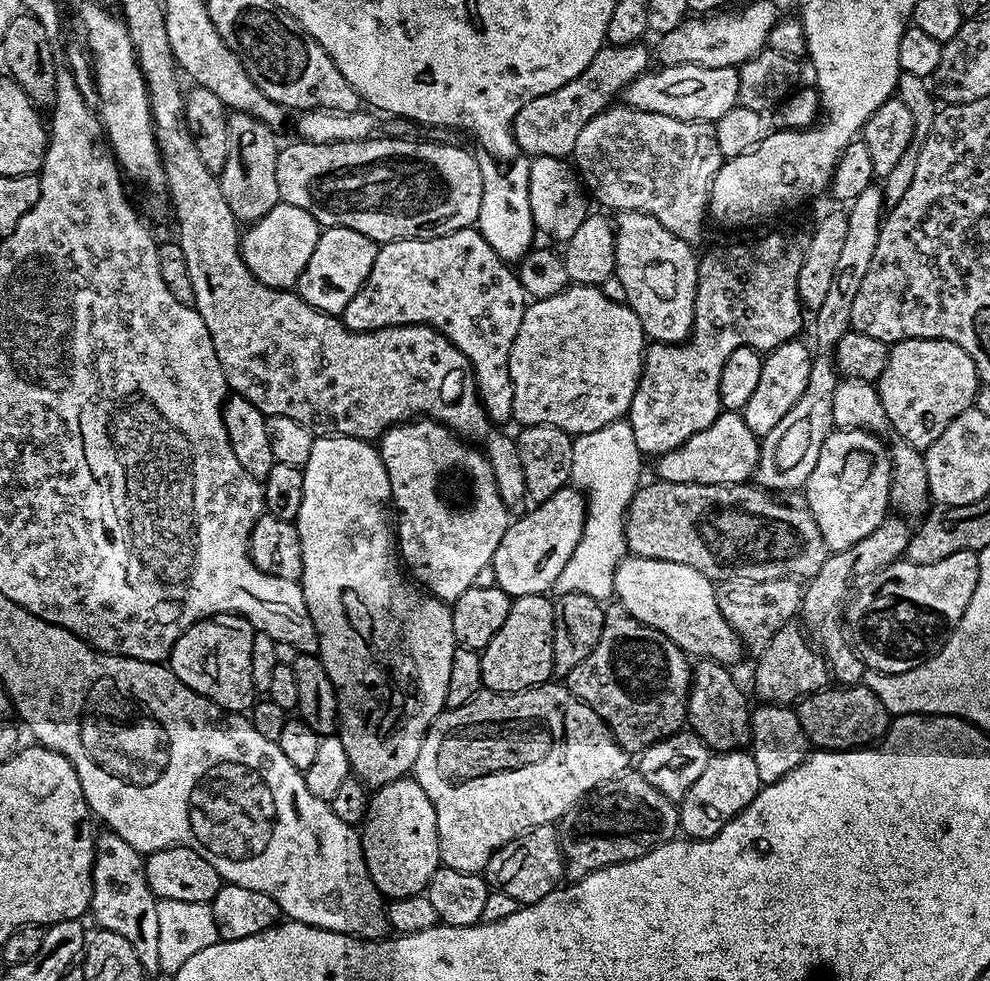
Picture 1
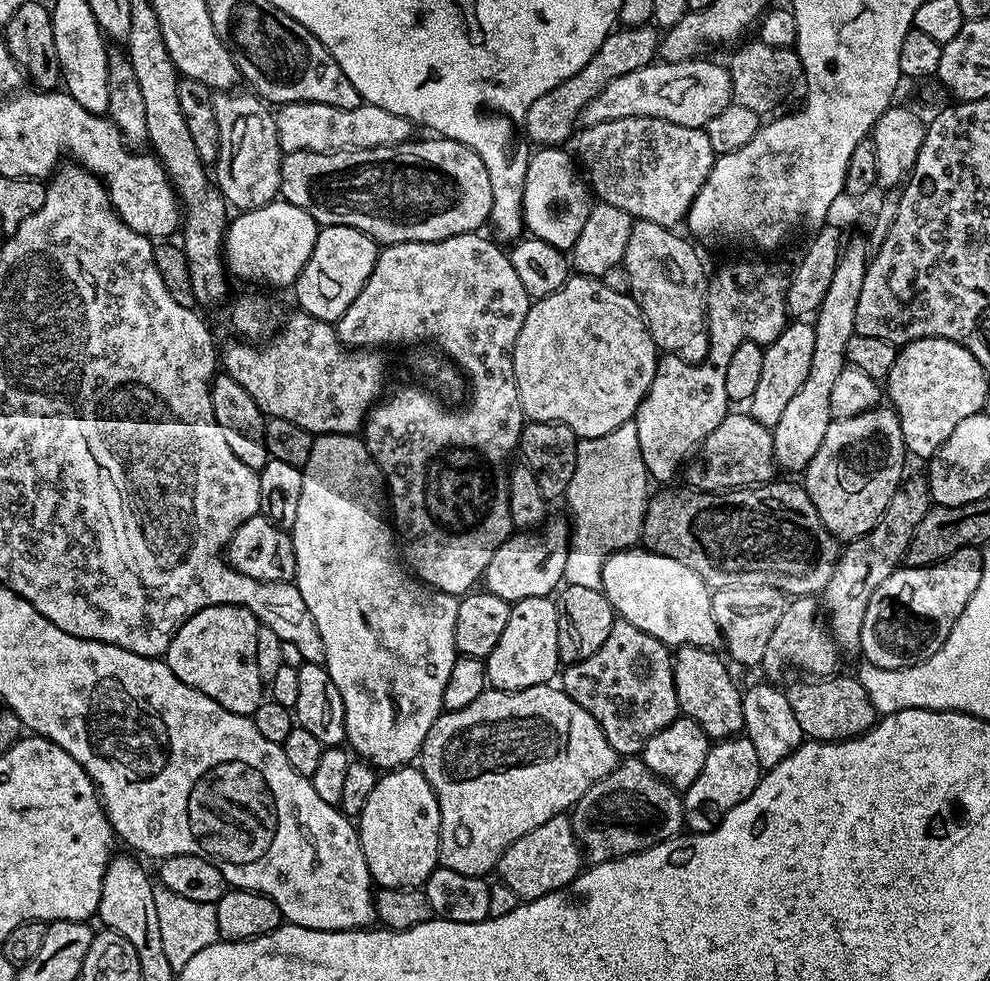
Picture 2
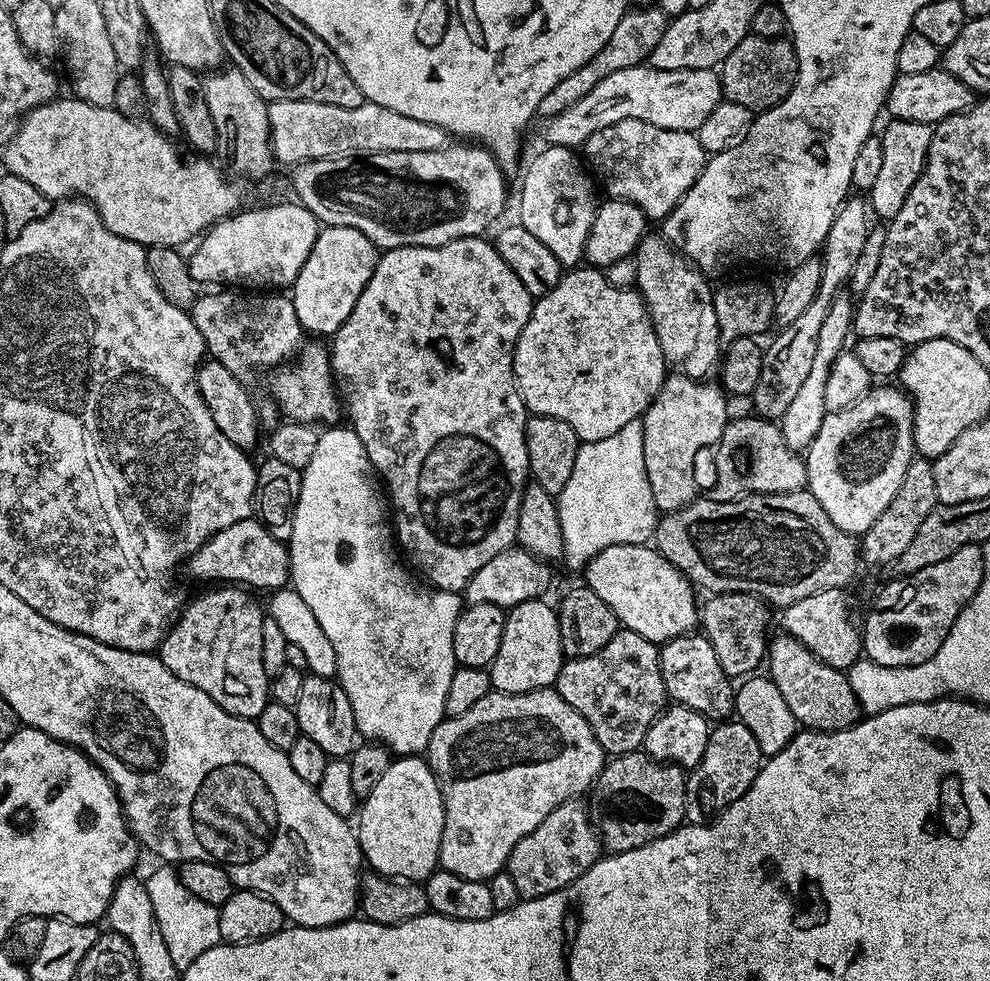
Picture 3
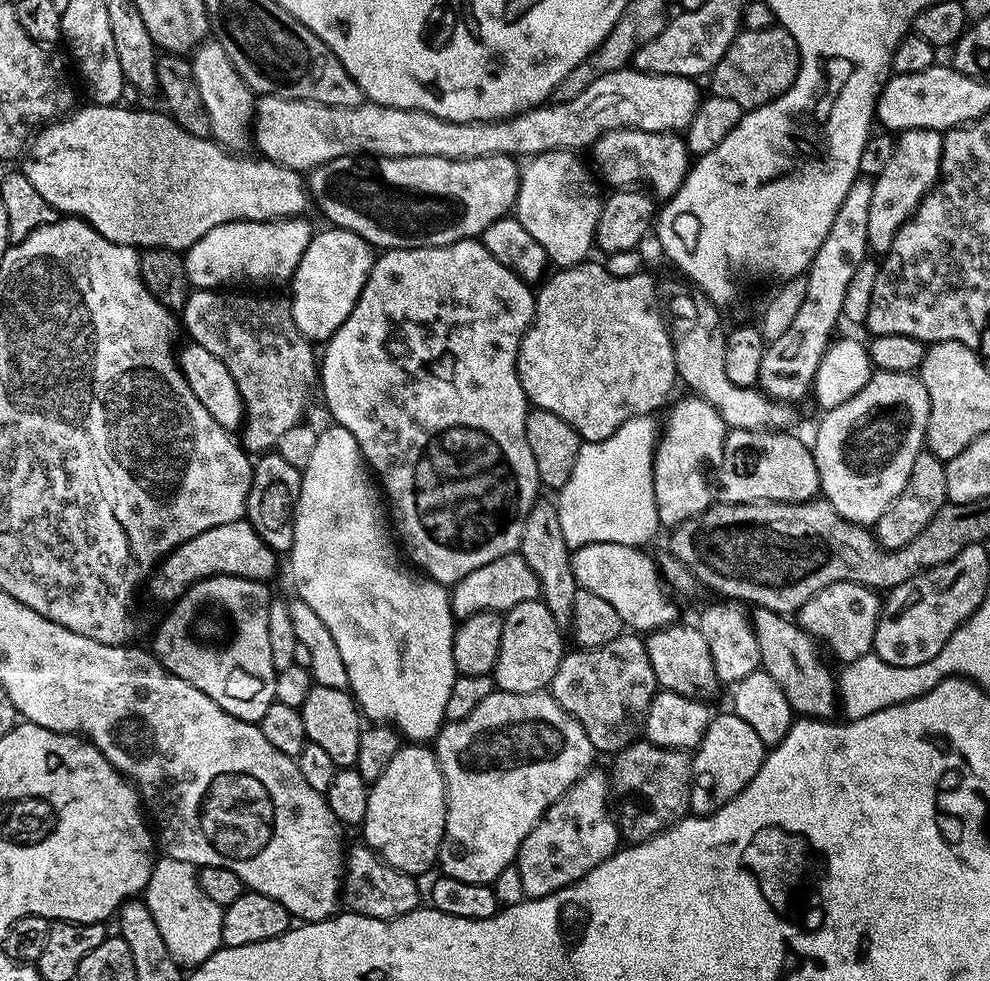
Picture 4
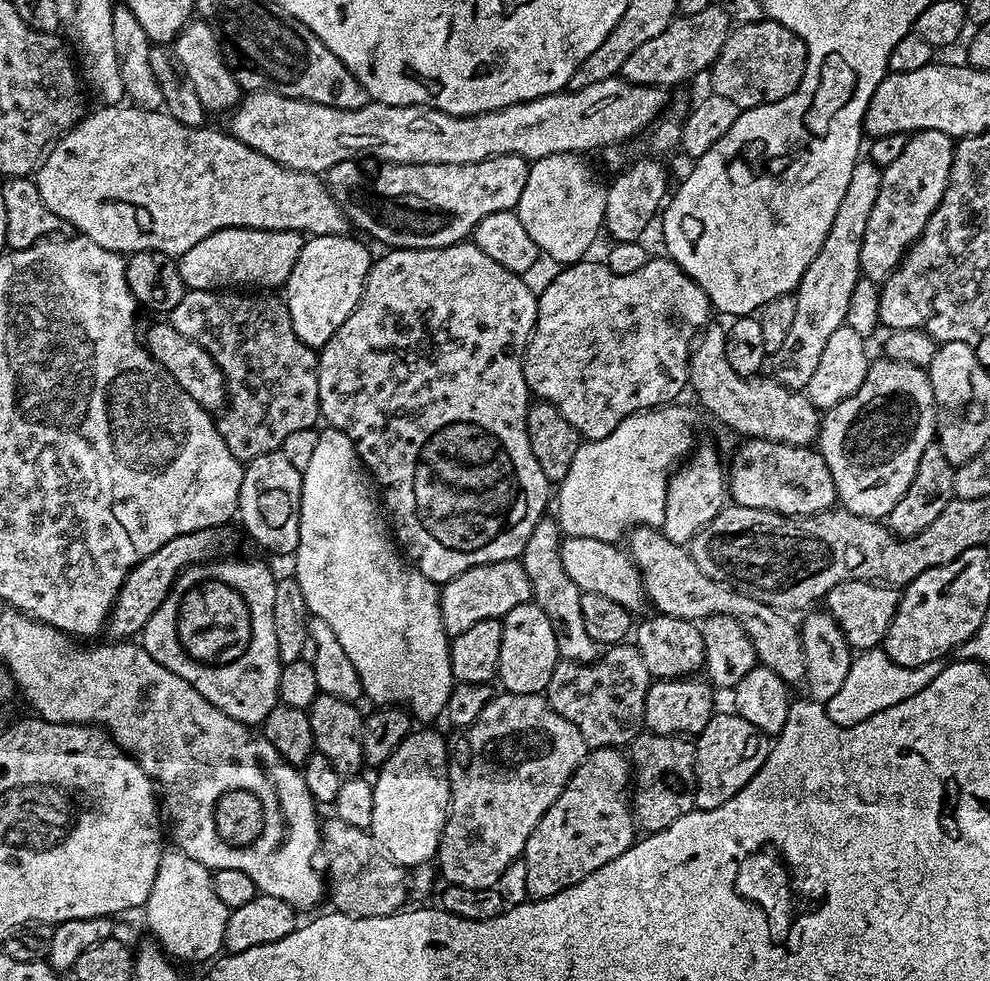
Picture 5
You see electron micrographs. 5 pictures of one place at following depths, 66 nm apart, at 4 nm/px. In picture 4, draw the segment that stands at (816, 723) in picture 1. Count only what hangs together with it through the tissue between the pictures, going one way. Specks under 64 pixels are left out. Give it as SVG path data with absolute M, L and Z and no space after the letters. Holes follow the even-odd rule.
M753 607L750 612L752 628L758 638L760 668L774 682L778 682L786 702L790 702L793 713L804 718L828 720L838 712L838 680L824 665L820 652L816 649L817 641L809 636L795 619L785 613Z

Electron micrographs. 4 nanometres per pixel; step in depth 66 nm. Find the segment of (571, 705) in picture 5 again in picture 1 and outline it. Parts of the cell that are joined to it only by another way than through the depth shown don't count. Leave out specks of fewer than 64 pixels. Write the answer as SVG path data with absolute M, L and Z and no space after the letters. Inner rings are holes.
M618 602L605 607L602 634L598 646L566 677L566 687L612 732L612 737L629 754L639 754L654 742L681 731L688 719L688 692L692 688L692 668L689 657L666 634L638 622Z

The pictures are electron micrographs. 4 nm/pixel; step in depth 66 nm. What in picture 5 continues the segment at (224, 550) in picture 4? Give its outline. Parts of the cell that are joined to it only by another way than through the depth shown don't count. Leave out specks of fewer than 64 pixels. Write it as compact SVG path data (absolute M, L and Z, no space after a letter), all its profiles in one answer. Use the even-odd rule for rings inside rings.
M227 527L207 528L206 530L194 530L190 534L178 534L178 538L170 538L166 546L158 546L154 554L142 558L138 566L126 574L122 586L118 590L118 598L114 602L112 612L108 615L106 632L113 641L124 642L129 638L136 638L143 633L146 622L162 606L166 594L170 594L172 584L188 568L194 564L211 562L221 555L220 552L228 544Z

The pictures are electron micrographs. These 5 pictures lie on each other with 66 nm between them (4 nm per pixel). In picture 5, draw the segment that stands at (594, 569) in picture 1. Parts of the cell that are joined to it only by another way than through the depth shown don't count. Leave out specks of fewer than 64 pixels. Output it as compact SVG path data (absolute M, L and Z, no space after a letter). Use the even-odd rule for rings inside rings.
M661 406L647 412L636 412L627 416L610 434L606 434L606 438L581 443L578 454L574 454L570 474L559 481L560 493L554 496L554 516L565 537L598 538L611 544L617 539L615 536L623 537L637 526L660 528L663 525L668 478L693 451L692 427L696 424L696 416L690 409L676 407Z

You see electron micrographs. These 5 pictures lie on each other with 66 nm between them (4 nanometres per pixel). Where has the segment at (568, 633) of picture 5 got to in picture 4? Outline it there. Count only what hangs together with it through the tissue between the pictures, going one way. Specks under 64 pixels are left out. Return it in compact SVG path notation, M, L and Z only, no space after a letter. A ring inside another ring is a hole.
M537 499L526 518L526 526L522 526L522 542L518 554L527 562L530 570L534 570L540 583L539 599L543 600L550 614L554 614L554 622L568 626L572 622L574 594L578 591L578 585L574 578L570 549L562 534L562 518L558 518L555 503L551 499L544 499Z

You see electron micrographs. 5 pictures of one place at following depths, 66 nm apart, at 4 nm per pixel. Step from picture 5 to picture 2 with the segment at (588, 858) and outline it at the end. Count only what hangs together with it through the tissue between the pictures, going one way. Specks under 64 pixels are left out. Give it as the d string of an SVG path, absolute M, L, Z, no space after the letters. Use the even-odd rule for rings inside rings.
M561 814L542 822L530 834L522 834L518 842L514 842L502 854L502 858L494 869L499 883L510 886L521 901L537 900L546 894L567 888L582 871L582 853L580 844L572 829L572 821Z

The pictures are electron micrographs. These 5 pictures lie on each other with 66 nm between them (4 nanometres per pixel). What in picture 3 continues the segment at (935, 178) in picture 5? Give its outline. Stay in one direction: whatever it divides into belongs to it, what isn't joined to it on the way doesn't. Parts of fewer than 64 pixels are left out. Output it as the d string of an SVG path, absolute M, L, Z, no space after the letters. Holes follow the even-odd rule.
M909 120L887 121L884 132L879 133L882 142L882 167L878 173L878 179L874 182L870 193L870 208L873 213L881 216L884 222L893 220L902 210L902 202L906 202L906 196L918 182L922 170L926 166L926 154L930 150L933 125L922 122L910 122Z

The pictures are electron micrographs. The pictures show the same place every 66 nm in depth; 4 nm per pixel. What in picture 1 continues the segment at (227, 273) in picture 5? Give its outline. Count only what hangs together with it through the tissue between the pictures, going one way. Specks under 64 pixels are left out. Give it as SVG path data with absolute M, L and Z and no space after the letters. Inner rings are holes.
M278 203L266 218L247 225L240 237L240 253L254 278L271 288L292 290L299 285L302 270L306 270L306 262L310 262L310 254L314 254L314 246L318 246L322 226L306 210L298 210L298 206Z

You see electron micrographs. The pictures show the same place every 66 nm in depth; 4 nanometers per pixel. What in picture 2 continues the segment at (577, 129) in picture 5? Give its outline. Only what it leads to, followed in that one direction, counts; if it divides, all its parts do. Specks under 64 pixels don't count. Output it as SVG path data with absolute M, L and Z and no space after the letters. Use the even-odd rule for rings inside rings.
M704 59L673 64L653 62L614 78L614 82L610 82L610 86L606 86L606 90L602 90L602 94L598 94L598 98L591 100L582 110L580 124L587 126L610 122L614 118L645 116L662 118L678 126L704 128L714 114L722 114L722 110L732 103L732 83L727 67L723 63L715 64L712 60ZM285 104L275 113L278 126L280 150L287 154L290 152L349 152L352 148L377 148L387 144L409 143L408 136L414 131L412 121L402 118L398 114L390 114L390 110L382 110L382 106L373 104L359 104L354 110L342 110L338 106L325 104Z

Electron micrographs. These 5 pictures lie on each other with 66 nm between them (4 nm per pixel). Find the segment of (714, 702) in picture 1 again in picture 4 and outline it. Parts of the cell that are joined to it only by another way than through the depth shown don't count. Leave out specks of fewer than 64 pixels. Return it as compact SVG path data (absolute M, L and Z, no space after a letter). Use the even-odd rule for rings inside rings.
M673 622L665 628L647 633L644 645L650 658L650 666L654 666L654 678L657 685L665 692L682 694L695 700L707 701L718 689L714 658L710 658L710 646L706 646L706 638L702 638L702 630L695 623L680 624Z

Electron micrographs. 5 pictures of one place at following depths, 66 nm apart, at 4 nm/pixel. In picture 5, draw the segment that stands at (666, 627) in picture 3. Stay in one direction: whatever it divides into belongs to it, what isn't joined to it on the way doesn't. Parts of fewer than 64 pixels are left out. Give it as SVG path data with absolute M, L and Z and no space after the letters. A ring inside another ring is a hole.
M569 536L560 542L562 567L566 574L570 574L570 578L574 578L581 592L602 594L605 598L618 602L618 606L622 606L627 612L636 614L646 604L642 578L627 551L623 547L616 547L615 543L607 544L598 538Z

